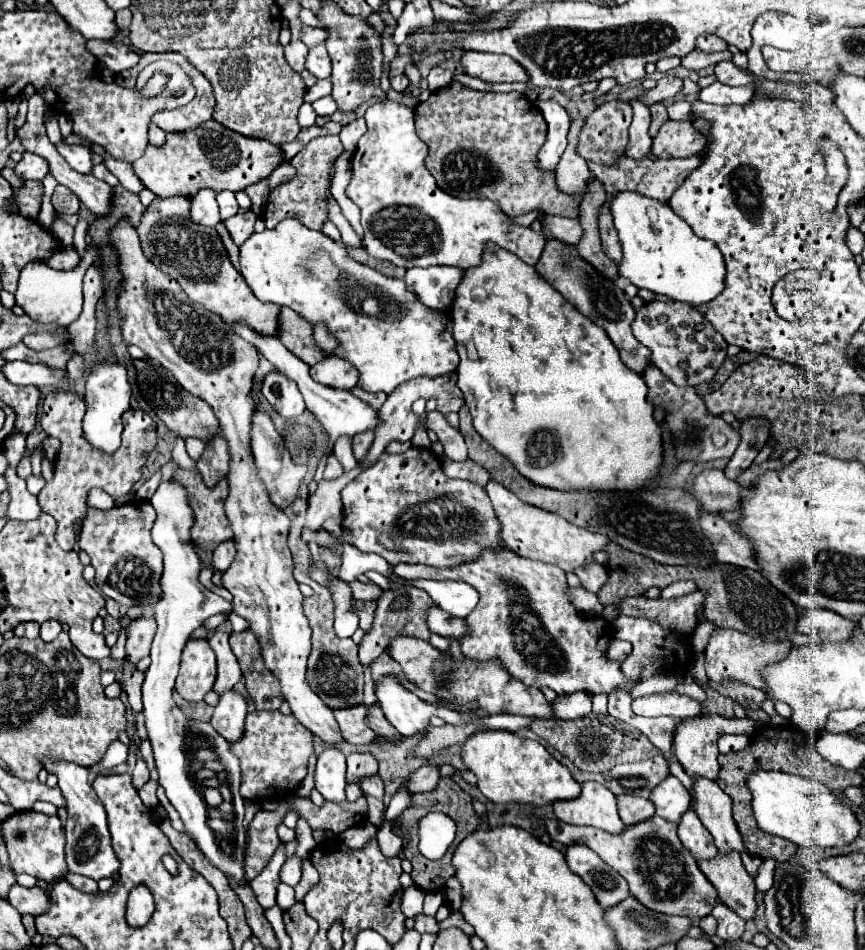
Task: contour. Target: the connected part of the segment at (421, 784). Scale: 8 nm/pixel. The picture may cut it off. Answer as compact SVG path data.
M422 765L420 769L416 769L408 779L406 785L410 787L410 791L414 793L422 793L422 791L434 791L434 787L440 781L440 765Z

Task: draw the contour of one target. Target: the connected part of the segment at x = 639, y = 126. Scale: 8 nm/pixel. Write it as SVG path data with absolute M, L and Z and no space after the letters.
M636 97L628 101L632 105L634 121L630 125L630 141L626 145L626 155L632 159L642 159L650 153L652 149L652 137L648 135L648 125L650 125L650 111L644 103L638 103Z

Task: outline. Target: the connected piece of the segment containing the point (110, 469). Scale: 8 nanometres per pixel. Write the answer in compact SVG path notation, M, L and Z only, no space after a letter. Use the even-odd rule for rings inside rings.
M66 389L66 391L48 391L42 401L42 413L38 417L42 429L48 433L48 437L60 439L60 449L54 459L54 479L46 483L46 487L40 491L38 501L42 511L52 515L58 523L56 529L56 541L62 549L74 549L76 535L74 535L74 521L82 521L86 515L86 495L92 487L104 489L110 497L118 499L130 493L134 483L142 477L142 467L146 463L146 455L150 455L150 449L156 447L156 423L148 413L142 409L128 409L126 415L122 415L124 433L122 433L122 445L114 453L98 451L96 447L90 447L86 443L82 433L82 415L86 413L86 403L80 393Z

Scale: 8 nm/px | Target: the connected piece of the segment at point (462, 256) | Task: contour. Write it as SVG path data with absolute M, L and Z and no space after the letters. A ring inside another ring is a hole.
M380 101L368 107L366 111L368 131L360 137L352 167L354 175L346 189L346 195L360 207L362 227L364 227L364 245L366 251L376 259L386 259L402 269L412 267L432 267L432 265L452 265L460 269L470 269L482 263L482 255L486 243L494 243L514 255L518 255L524 263L536 265L548 235L544 231L532 231L530 227L522 227L512 223L496 203L490 199L456 199L444 193L430 171L424 167L424 157L428 155L428 147L420 141L414 131L414 109L400 101Z

